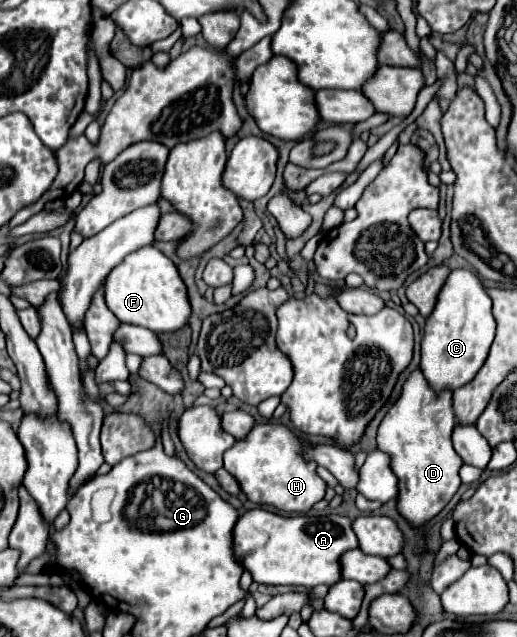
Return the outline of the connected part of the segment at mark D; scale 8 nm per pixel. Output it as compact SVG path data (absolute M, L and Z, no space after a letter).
M416 369L404 383L400 399L386 413L386 417L378 429L378 449L384 451L386 455L390 455L390 469L394 471L394 475L398 477L398 483L400 483L398 503L396 503L398 513L416 529L424 527L430 519L434 519L460 487L458 469L464 465L464 461L458 457L456 451L452 451L452 441L450 441L452 429L454 429L454 411L452 411L450 391L434 393L430 389L430 385L426 383L424 375L420 373L420 369Z

